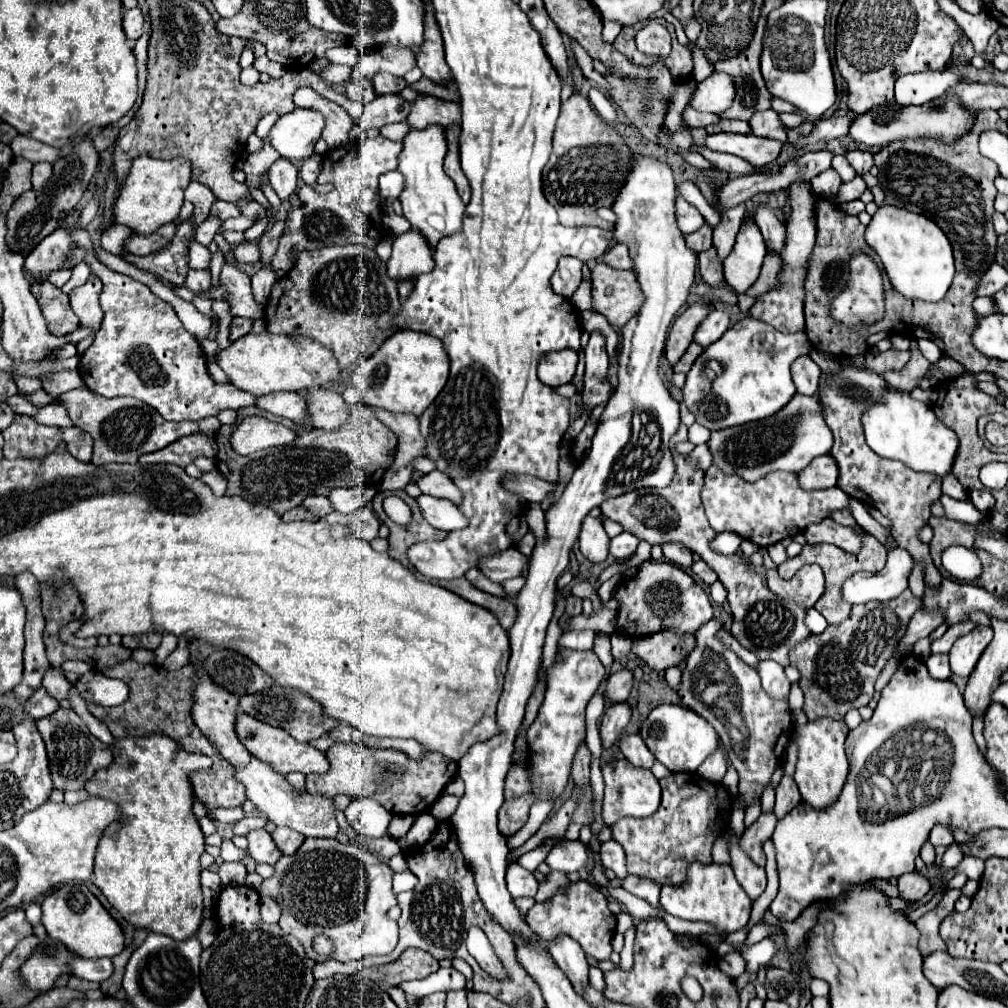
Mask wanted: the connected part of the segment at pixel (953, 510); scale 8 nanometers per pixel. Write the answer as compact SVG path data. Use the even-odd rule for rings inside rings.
M941 495L941 505L945 509L945 517L959 523L979 523L983 517L970 501L955 501L949 495Z

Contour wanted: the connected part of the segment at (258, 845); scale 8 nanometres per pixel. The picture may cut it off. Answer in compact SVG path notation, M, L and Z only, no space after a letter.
M257 829L257 831L249 831L247 833L247 841L249 841L249 853L257 863L269 863L275 865L283 855L277 849L277 845L273 843L271 835L265 829Z

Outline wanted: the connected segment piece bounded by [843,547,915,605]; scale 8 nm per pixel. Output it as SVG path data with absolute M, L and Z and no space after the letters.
M895 547L887 555L887 565L881 573L855 573L843 585L843 597L849 603L889 601L907 589L907 579L913 571L913 557L909 551Z

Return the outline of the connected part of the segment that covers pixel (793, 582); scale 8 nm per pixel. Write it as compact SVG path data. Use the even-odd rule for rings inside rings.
M819 565L801 567L793 579L785 581L777 569L767 569L767 585L775 595L793 597L807 610L817 602L825 591L825 577Z

